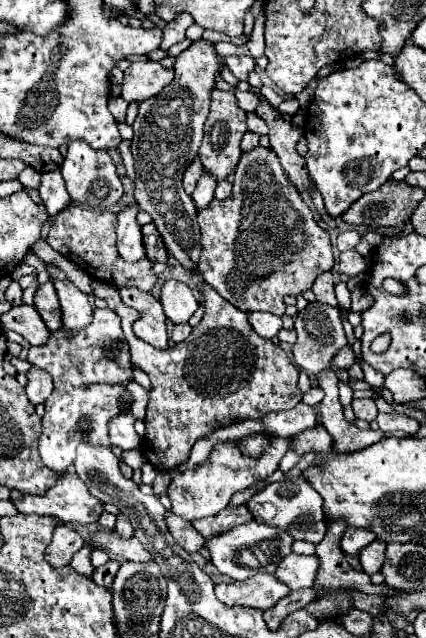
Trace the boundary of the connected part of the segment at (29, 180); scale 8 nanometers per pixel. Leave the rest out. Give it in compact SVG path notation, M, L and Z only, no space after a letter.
M27 167L19 174L18 179L24 186L38 189L41 175L41 173L38 173L38 171L32 169L32 167Z

